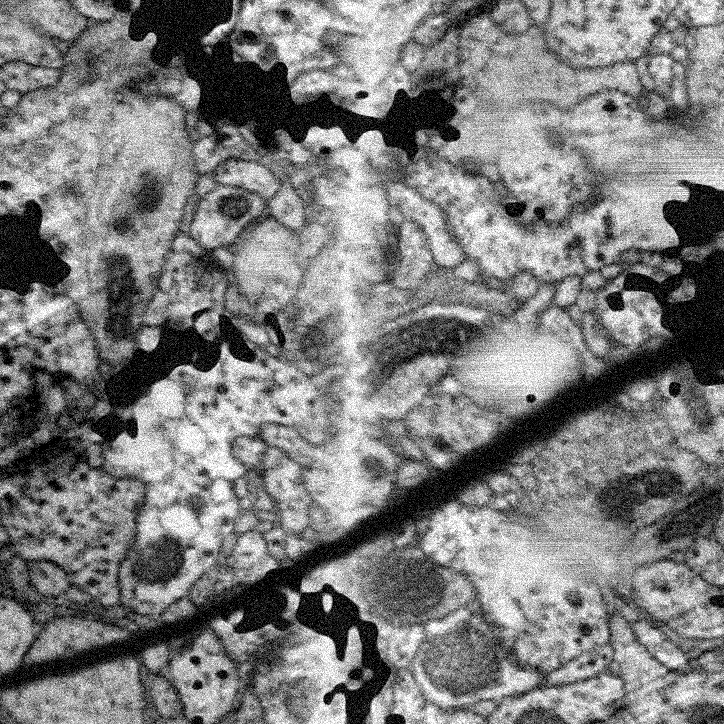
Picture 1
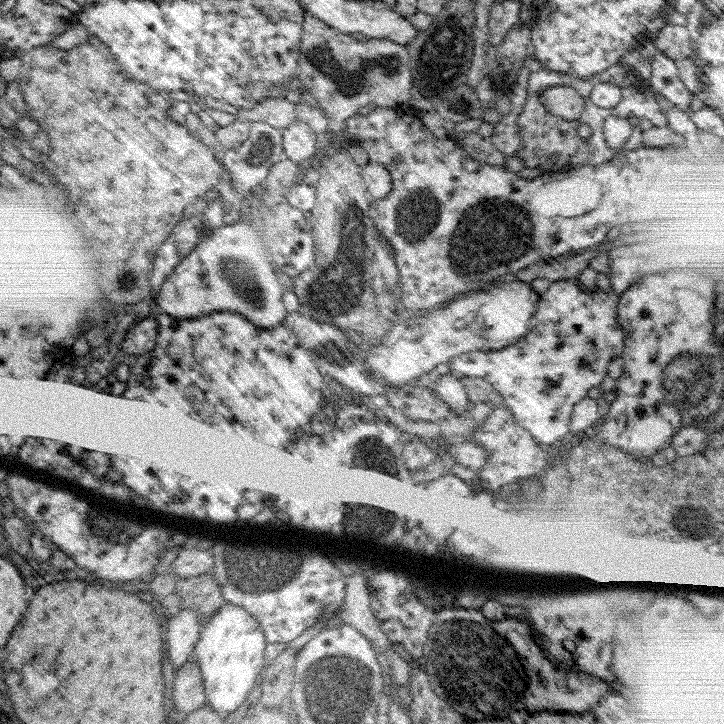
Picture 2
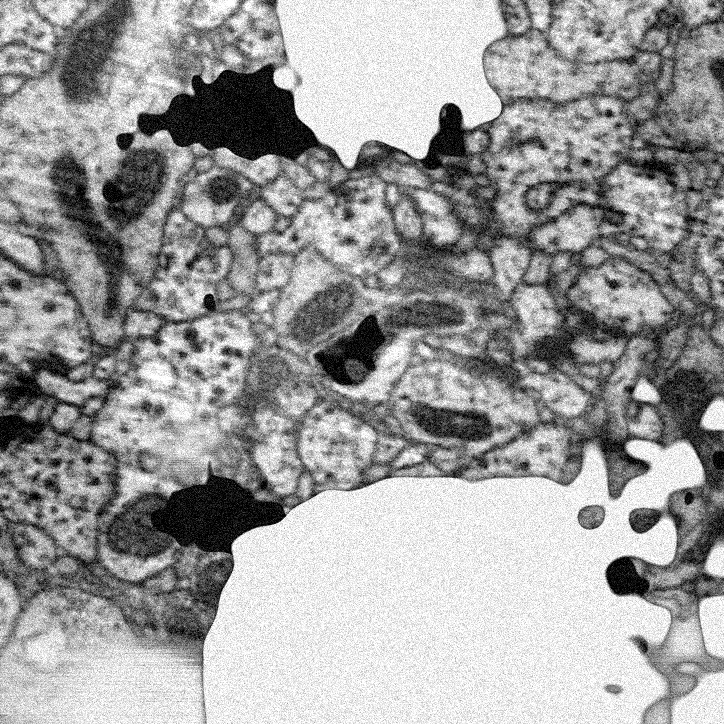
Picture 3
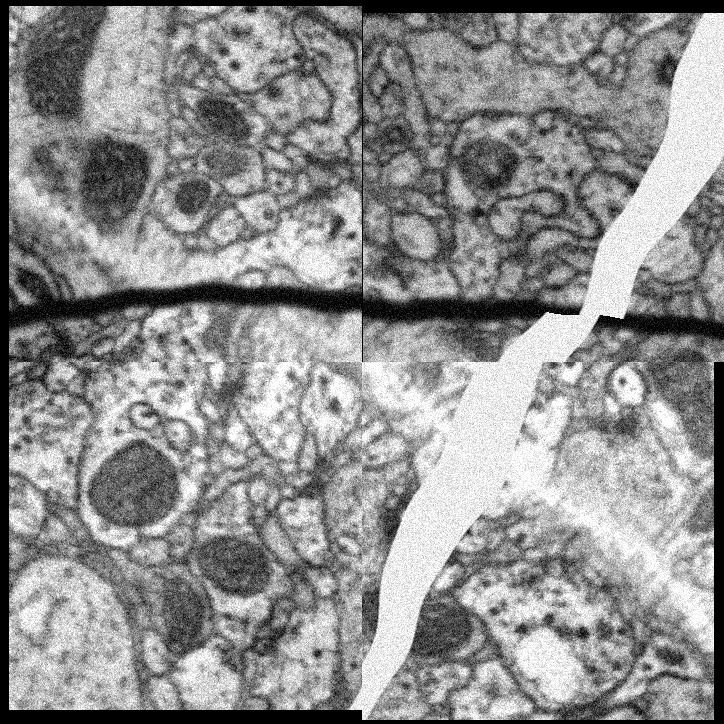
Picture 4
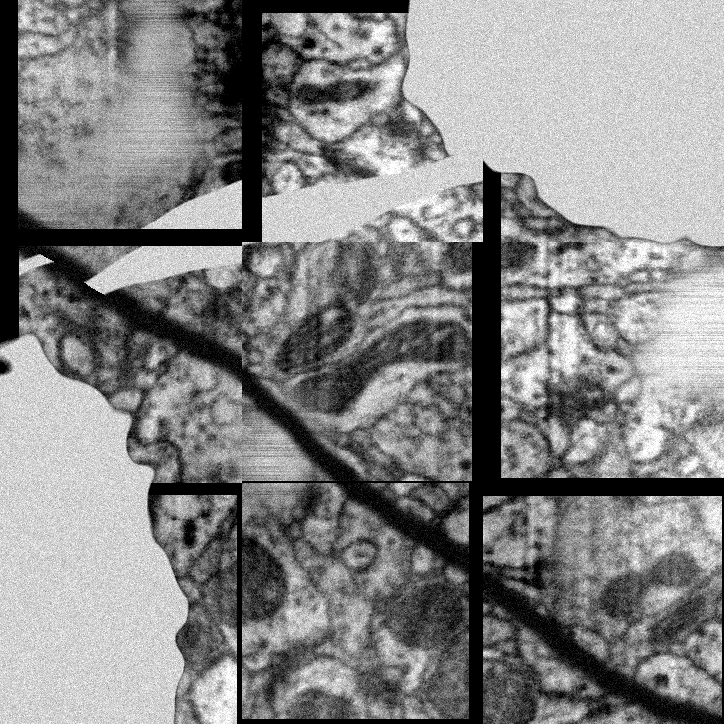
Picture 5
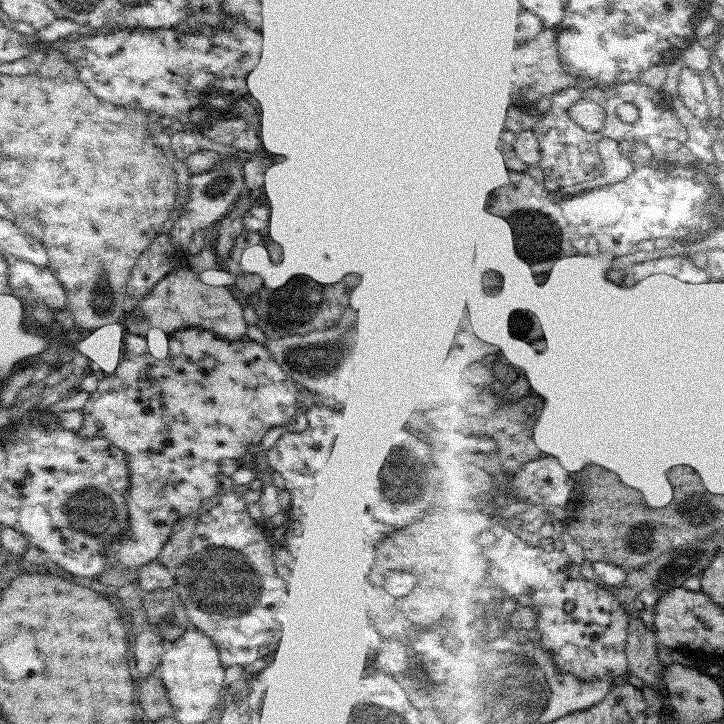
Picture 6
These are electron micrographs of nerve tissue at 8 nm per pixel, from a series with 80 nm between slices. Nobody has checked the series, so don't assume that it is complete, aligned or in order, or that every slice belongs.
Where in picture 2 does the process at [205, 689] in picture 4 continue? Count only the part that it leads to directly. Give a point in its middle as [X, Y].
[233, 651]

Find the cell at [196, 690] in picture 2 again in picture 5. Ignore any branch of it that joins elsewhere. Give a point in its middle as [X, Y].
[185, 723]

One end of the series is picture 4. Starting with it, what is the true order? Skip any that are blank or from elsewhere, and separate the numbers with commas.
4, 3, 1, 5, 6, 2

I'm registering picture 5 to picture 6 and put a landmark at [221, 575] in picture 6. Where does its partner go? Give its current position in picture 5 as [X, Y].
[247, 568]

